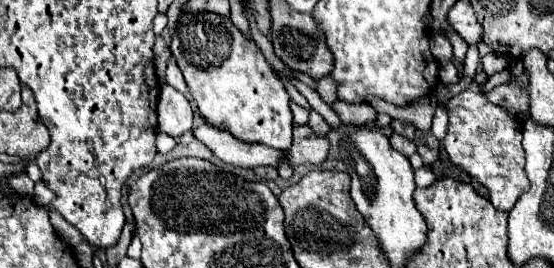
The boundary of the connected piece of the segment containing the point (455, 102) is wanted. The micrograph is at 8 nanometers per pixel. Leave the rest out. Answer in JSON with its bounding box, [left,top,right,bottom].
[443,89,529,211]

